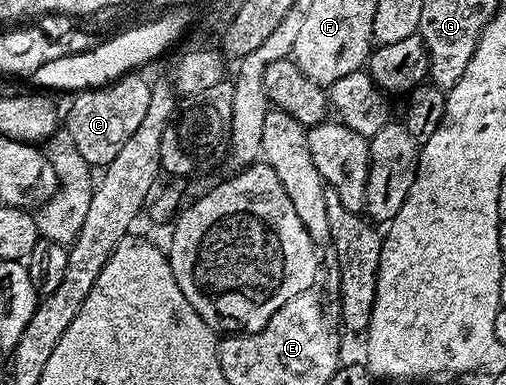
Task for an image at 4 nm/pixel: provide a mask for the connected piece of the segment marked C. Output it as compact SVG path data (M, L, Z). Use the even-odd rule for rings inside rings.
M129 73L105 86L93 87L79 92L68 111L66 129L70 137L74 137L74 145L78 145L78 153L86 157L93 168L103 169L114 156L130 141L134 129L144 118L146 108L150 106L152 83L139 79L139 74Z

